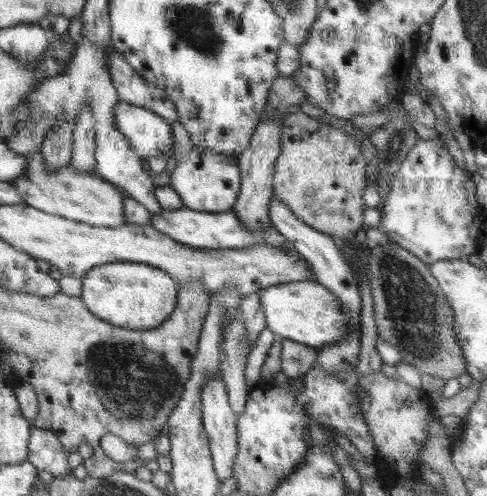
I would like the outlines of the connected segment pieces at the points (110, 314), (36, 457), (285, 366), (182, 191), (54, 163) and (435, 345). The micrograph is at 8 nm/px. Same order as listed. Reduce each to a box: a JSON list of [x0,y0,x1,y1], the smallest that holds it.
[[79,261,177,330],[28,427,70,477],[281,339,318,379],[169,146,241,213],[41,119,73,170],[368,242,466,381]]

